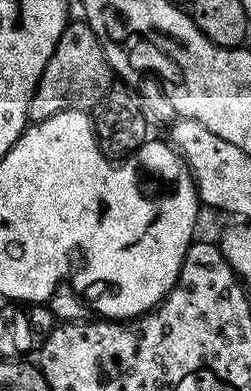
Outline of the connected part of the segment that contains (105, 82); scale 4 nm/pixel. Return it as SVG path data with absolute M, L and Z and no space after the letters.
M68 21L67 27L61 32L61 40L57 40L57 48L53 48L53 56L49 56L49 64L45 64L45 72L41 72L41 80L33 92L33 100L29 104L28 119L31 122L49 120L49 116L57 116L57 112L66 110L94 111L100 100L107 95L107 89L113 84L111 78L111 62L107 59L108 47L101 44L101 40L87 26L86 21Z

